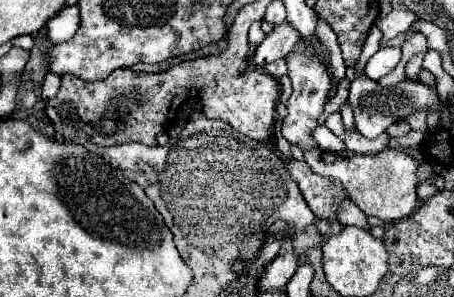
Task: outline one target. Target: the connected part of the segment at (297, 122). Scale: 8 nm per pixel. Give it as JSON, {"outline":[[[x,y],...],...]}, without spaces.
{"outline":[[[309,48],[307,54],[293,54],[291,52],[285,58],[285,62],[287,62],[287,68],[289,68],[287,76],[291,78],[293,92],[291,92],[289,102],[287,102],[287,116],[283,120],[281,132],[291,144],[297,144],[301,150],[315,150],[319,146],[311,138],[311,130],[317,126],[317,118],[323,112],[323,106],[325,106],[325,102],[329,100],[329,94],[331,94],[333,78],[331,78],[329,66],[325,62],[325,56],[319,56],[313,48]]]}

